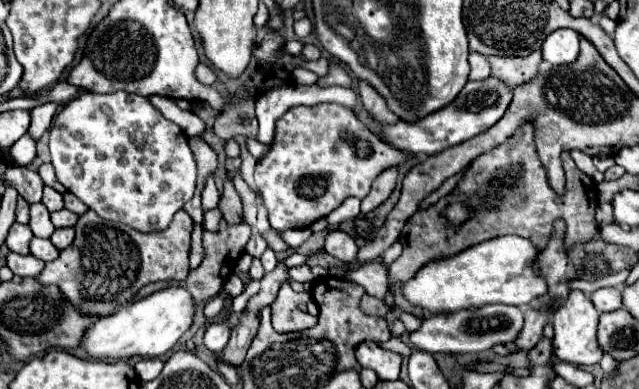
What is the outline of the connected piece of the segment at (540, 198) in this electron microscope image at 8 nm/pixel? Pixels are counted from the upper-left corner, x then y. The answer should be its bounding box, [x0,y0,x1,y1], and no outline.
[388,123,598,285]

